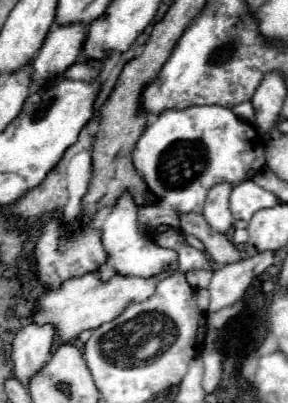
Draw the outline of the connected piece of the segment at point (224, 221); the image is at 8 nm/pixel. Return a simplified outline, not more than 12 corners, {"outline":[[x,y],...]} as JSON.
{"outline":[[232,185],[208,191],[204,217],[214,231],[228,233],[234,217],[228,209]]}

